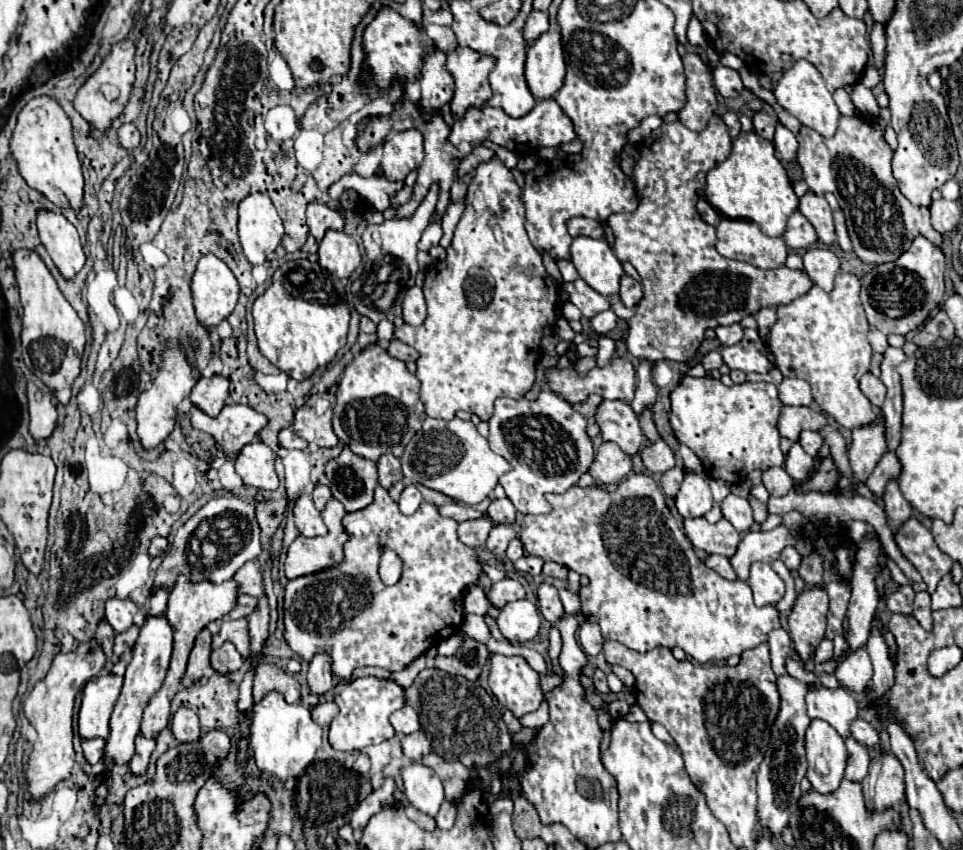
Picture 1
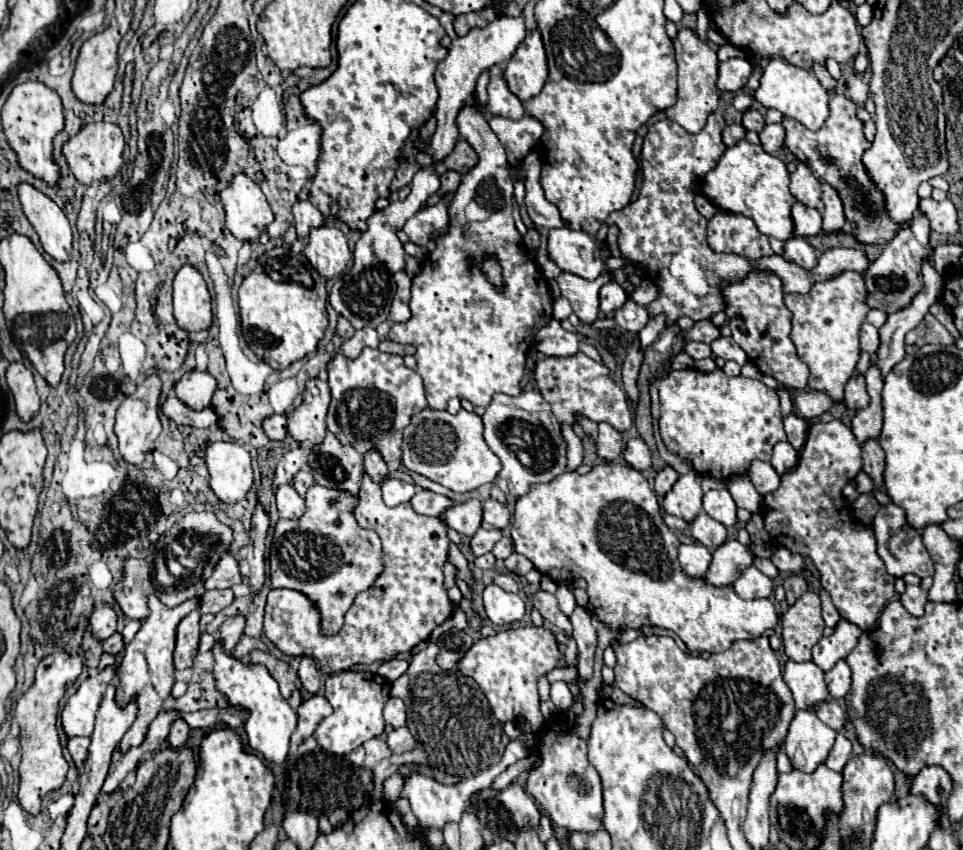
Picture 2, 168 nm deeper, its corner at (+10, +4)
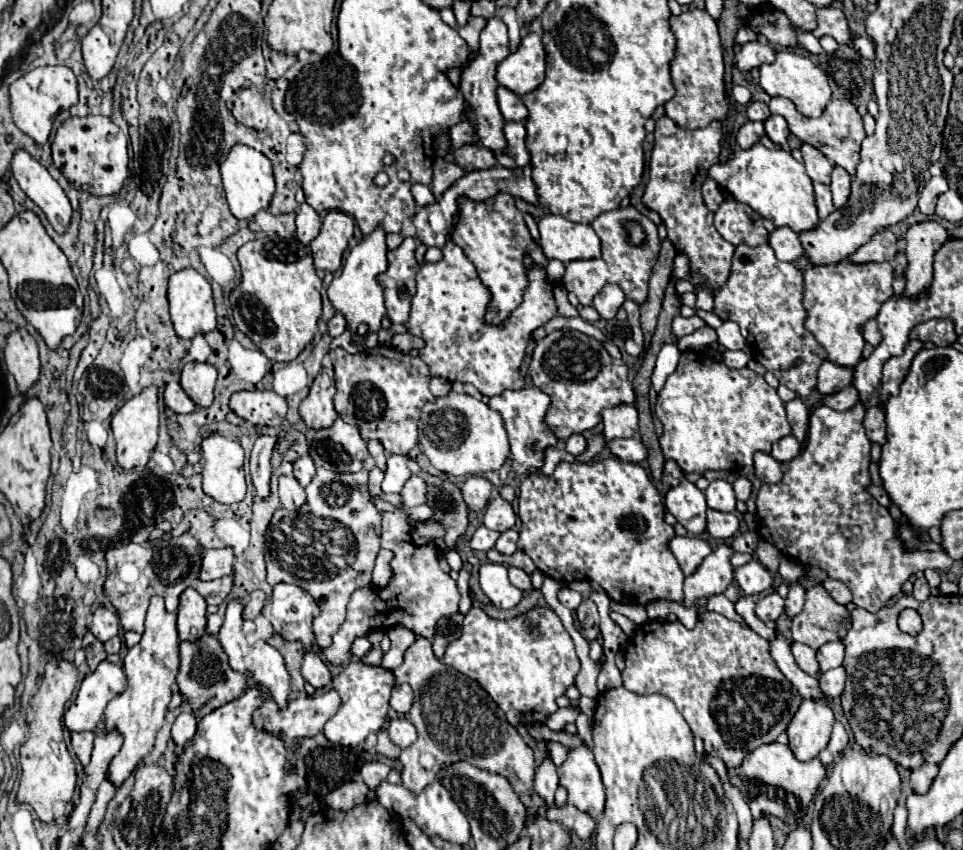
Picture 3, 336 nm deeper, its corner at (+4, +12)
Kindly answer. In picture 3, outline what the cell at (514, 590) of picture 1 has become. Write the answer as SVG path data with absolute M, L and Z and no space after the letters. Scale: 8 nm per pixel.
M510 566L510 568L508 568L508 572L510 572L510 582L512 582L516 588L520 588L520 590L532 590L530 576L528 576L524 570Z

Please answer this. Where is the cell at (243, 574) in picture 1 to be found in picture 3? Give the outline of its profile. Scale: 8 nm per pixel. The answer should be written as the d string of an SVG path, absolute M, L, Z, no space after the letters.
M220 548L220 550L206 550L202 556L202 572L200 580L216 580L222 576L234 574L234 550Z

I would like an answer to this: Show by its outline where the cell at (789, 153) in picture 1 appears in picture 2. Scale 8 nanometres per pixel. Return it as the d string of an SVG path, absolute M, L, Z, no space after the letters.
M782 124L764 126L764 130L760 132L760 142L762 142L762 148L768 154L776 154L784 146L784 128L782 128Z

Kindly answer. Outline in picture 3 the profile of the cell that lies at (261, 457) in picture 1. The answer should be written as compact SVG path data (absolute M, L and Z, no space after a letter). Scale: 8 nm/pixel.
M212 434L202 440L202 488L220 504L234 504L246 496L246 478L244 478L244 448L238 440Z

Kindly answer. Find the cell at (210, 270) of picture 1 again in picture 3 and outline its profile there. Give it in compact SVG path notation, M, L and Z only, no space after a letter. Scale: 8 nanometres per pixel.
M184 268L184 270L174 272L170 276L168 300L170 300L170 316L174 322L174 330L180 338L194 338L196 334L206 334L216 328L212 288L210 288L208 280L198 270Z

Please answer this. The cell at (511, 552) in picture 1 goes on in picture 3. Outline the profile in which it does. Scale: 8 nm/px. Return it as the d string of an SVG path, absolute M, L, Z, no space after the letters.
M510 528L510 530L500 534L500 538L496 542L496 550L502 554L514 554L516 552L516 540L518 540L518 532L514 528Z

